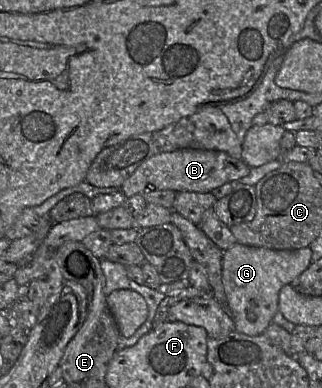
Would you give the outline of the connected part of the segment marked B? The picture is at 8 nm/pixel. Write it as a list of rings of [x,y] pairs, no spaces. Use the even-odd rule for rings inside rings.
[[[182,148],[153,155],[143,161],[123,182],[119,190],[126,198],[146,190],[173,190],[175,192],[211,192],[213,189],[245,177],[250,171],[241,159],[219,150]]]

